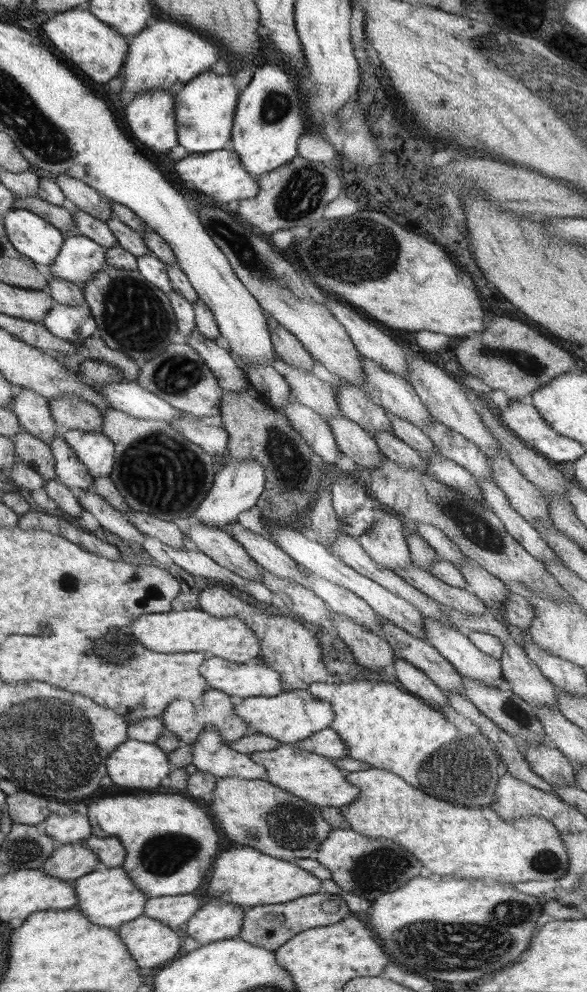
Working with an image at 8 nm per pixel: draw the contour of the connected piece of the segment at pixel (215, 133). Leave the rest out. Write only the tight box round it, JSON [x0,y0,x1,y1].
[174,70,241,153]

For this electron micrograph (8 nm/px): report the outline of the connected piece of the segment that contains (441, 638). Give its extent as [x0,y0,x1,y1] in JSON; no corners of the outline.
[424,618,505,688]

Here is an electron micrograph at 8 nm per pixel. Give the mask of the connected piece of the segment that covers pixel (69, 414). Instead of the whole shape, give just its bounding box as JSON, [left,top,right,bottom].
[49,393,103,432]

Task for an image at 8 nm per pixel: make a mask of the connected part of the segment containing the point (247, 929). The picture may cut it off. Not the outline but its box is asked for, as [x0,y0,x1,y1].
[238,894,350,951]

